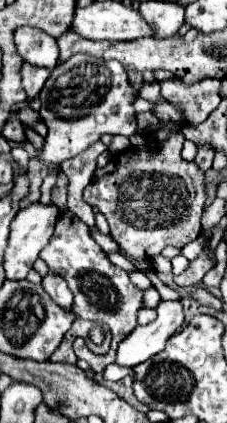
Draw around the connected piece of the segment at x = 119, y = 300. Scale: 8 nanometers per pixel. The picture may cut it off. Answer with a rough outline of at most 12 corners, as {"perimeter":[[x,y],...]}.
{"perimeter":[[69,210],[41,250],[77,318],[111,328],[111,352],[75,340],[103,372],[139,324],[143,290],[113,266]]}

